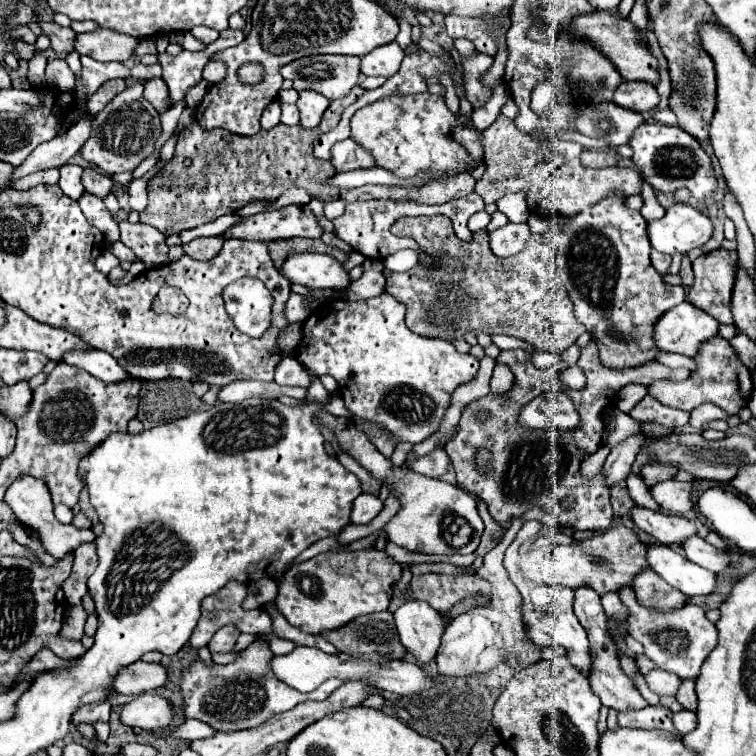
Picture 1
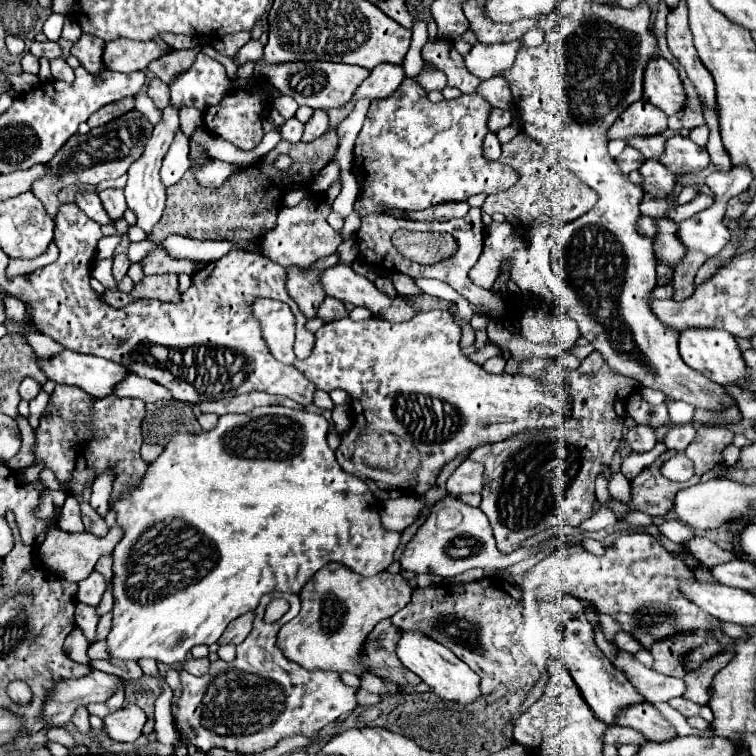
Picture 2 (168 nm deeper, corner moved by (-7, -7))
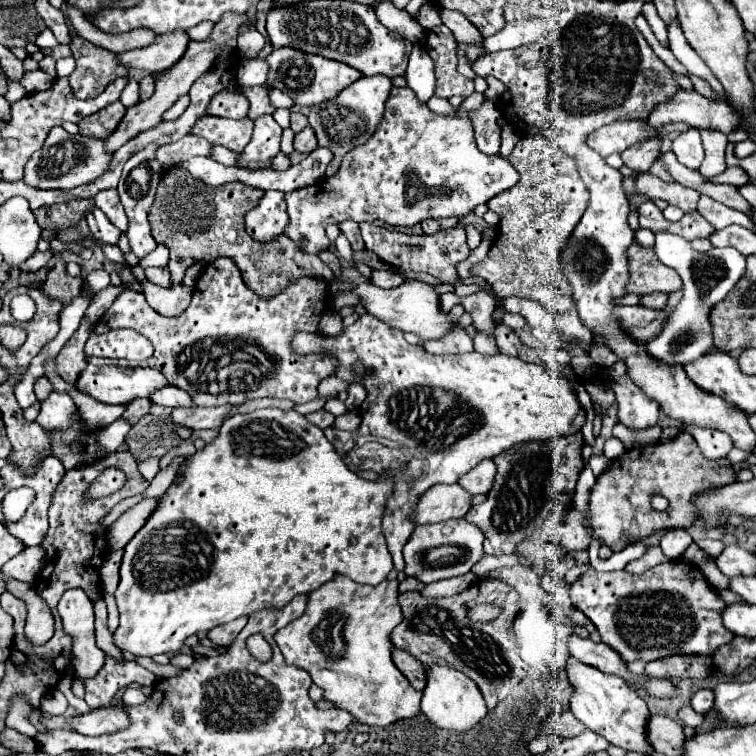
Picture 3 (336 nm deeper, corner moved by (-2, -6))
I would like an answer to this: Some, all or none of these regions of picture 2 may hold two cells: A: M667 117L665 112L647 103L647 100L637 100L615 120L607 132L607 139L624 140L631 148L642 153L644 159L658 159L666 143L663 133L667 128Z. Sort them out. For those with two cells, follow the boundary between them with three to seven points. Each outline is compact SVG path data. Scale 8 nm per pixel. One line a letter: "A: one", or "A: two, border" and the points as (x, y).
A: two, border (662, 134), (635, 135), (625, 140)

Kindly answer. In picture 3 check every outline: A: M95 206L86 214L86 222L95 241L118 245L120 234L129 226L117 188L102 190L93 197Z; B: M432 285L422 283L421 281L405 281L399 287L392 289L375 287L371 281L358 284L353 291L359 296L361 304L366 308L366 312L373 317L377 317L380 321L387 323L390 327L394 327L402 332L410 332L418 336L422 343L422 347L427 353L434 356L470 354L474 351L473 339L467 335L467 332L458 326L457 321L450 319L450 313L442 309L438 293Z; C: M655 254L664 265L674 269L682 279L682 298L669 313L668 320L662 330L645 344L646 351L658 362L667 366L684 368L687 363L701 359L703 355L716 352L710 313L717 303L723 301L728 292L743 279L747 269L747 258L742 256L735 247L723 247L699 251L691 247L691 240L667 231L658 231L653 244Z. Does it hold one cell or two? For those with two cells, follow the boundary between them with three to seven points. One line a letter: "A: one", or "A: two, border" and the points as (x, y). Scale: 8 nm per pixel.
A: two, border (94, 206), (97, 206), (121, 232)
B: two, border (457, 326), (441, 338), (425, 340), (423, 342)
C: one

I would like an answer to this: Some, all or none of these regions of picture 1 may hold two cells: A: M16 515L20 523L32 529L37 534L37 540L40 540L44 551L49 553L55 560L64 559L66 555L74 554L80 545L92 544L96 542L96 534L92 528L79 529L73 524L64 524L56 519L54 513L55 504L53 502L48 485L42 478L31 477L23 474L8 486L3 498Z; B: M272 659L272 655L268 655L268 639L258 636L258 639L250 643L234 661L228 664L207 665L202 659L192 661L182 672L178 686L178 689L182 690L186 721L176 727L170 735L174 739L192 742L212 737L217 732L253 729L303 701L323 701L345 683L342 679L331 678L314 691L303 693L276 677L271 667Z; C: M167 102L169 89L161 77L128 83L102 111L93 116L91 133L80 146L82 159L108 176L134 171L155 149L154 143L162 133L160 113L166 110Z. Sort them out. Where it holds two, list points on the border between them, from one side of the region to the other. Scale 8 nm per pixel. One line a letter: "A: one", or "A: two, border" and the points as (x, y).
A: one
B: two, border (186, 718), (200, 720), (217, 731)
C: two, border (145, 82), (142, 95), (159, 114)

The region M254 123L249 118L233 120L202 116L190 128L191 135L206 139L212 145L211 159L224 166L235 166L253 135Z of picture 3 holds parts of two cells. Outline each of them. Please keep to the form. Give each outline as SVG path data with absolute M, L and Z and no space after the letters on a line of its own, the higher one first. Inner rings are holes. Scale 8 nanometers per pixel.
M202 116L190 128L191 135L206 139L212 146L221 145L236 154L242 153L253 135L254 123L249 118L233 120Z
M215 145L212 146L212 152L210 152L210 157L211 159L214 159L214 161L217 161L217 163L221 163L221 165L235 166L235 162L237 162L239 154L230 151L224 146Z

